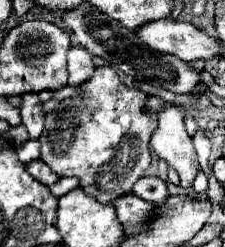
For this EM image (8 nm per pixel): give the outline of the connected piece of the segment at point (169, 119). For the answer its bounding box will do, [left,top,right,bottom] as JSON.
[150,105,200,187]

